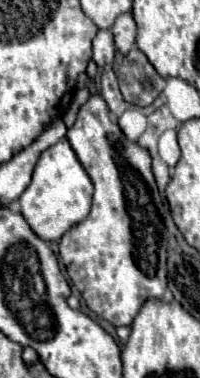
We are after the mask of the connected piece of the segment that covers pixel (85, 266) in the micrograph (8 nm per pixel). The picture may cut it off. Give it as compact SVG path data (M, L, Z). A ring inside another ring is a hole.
M91 94L79 108L75 124L67 130L67 140L89 174L95 192L89 216L77 226L71 226L59 240L59 258L65 264L73 288L97 316L113 326L129 326L147 298L161 298L167 290L167 246L161 240L163 222L157 212L163 202L151 172L151 154L137 142L127 140L123 130L111 120L111 112L99 94Z

